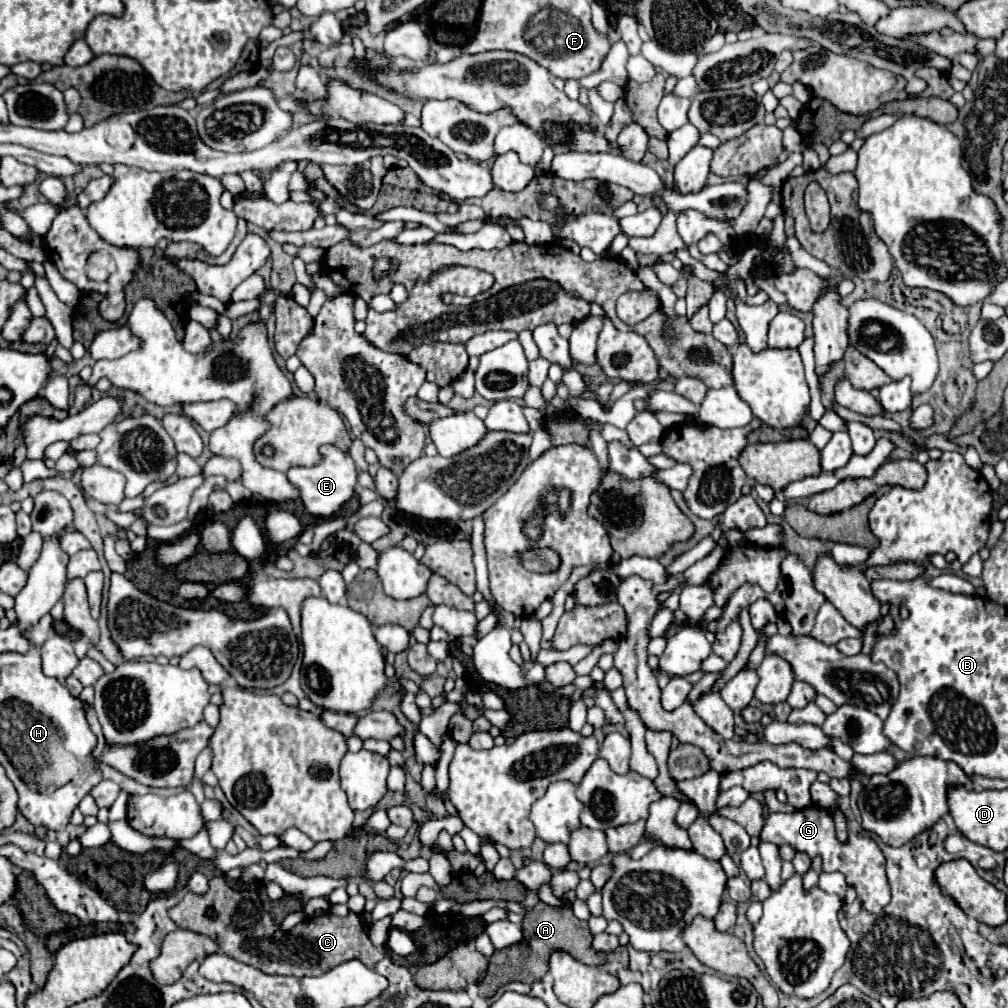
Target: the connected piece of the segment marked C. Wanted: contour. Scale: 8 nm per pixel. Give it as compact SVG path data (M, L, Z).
M216 876L208 882L206 894L188 892L184 900L168 914L178 928L210 936L226 956L250 964L266 974L298 978L320 976L352 958L360 960L368 968L374 968L384 958L384 954L370 942L366 924L358 914L350 912L348 916L340 918L326 912L314 918L306 918L292 930L282 932L270 914L262 908L262 902L254 890L234 890L222 876Z

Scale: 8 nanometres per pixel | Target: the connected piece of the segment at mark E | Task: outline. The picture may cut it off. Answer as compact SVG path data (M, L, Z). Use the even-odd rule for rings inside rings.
M324 446L322 456L324 460L320 462L320 466L314 466L314 468L296 466L296 468L290 468L286 474L288 474L288 480L300 488L300 498L308 513L317 518L328 518L353 496L354 486L356 486L356 464L350 458L350 454L334 446Z

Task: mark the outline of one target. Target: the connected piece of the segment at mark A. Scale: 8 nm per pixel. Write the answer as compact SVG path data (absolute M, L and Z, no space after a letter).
M538 902L530 912L526 912L522 926L524 926L522 942L518 942L510 948L504 948L504 950L496 950L494 956L490 958L488 974L478 984L482 998L494 996L494 992L508 982L542 980L544 974L548 972L548 960L550 960L552 952L556 952L556 950L568 952L572 958L576 958L578 962L588 964L588 966L602 966L608 958L608 954L598 954L596 950L592 950L592 934L588 930L588 924L578 920L570 908L552 908L544 902Z

